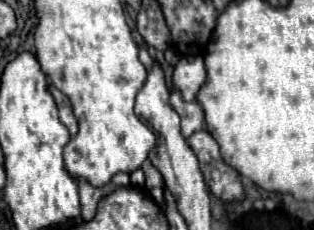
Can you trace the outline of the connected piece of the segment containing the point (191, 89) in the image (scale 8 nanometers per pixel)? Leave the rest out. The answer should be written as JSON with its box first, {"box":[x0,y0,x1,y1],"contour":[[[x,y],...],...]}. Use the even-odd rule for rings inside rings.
{"box":[173,57,207,101],"contour":[[[183,57],[173,69],[173,85],[183,95],[185,101],[195,101],[197,91],[205,83],[207,73],[203,67],[203,57]]]}

